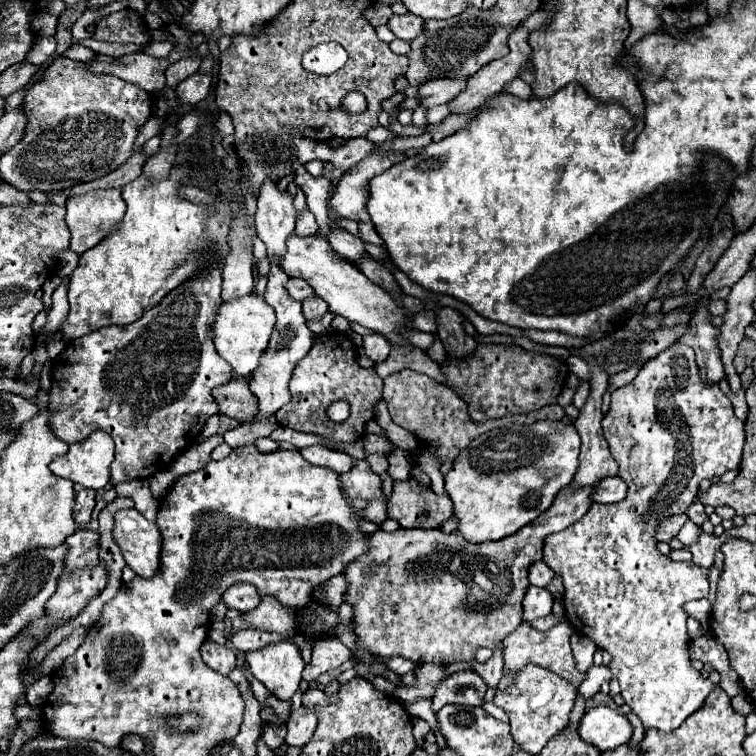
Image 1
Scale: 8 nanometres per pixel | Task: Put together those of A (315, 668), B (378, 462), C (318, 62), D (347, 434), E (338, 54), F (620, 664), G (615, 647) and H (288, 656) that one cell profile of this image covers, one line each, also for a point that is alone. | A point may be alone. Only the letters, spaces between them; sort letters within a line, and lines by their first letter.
A
B
C E
D
F G
H

